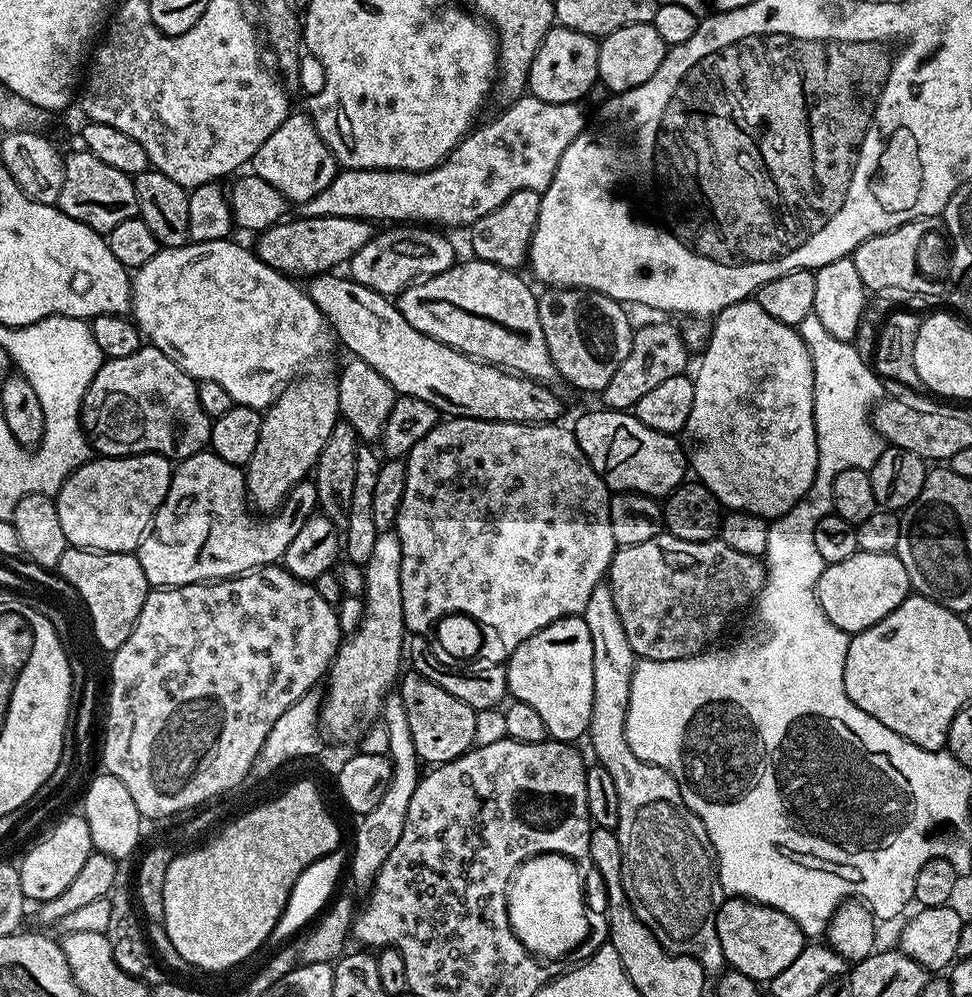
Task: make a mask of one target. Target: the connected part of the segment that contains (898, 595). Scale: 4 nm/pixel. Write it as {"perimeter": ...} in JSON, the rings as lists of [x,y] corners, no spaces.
{"perimeter":[[[857,550],[846,562],[827,565],[818,578],[816,597],[830,622],[843,632],[855,634],[877,624],[913,591],[906,566],[895,554],[866,554]]]}

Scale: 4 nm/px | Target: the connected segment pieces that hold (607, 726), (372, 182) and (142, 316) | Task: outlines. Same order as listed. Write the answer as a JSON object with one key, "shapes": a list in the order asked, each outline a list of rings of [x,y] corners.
{"shapes":[[[[602,582],[594,594],[590,594],[590,602],[586,602],[582,615],[586,626],[590,626],[590,638],[594,642],[594,706],[586,736],[592,739],[595,763],[610,770],[610,778],[614,778],[614,787],[618,789],[618,826],[614,831],[622,846],[622,886],[626,890],[626,898],[637,918],[652,931],[667,952],[673,956],[694,958],[703,966],[705,973],[720,974],[725,971],[726,965],[716,933],[716,915],[726,899],[726,893],[720,884],[720,865],[716,863],[710,834],[706,834],[706,826],[698,814],[686,806],[676,779],[662,766],[638,758],[626,742],[626,714],[638,657],[626,638],[626,630],[622,630],[622,618],[618,618],[614,594],[607,583]]],[[[525,94],[521,96],[519,100],[511,101],[511,103],[507,105],[508,109],[506,109],[497,120],[492,120],[489,124],[484,125],[481,123],[479,127],[469,132],[463,142],[438,166],[427,168],[425,172],[378,170],[377,168],[374,170],[345,168],[337,171],[336,177],[330,182],[330,186],[326,186],[326,190],[322,190],[322,194],[314,194],[314,198],[305,200],[299,205],[299,215],[313,216],[314,218],[350,218],[351,220],[367,220],[369,222],[377,222],[376,220],[388,220],[384,222],[421,222],[426,226],[449,224],[452,228],[460,228],[463,224],[464,227],[471,226],[474,222],[478,222],[478,218],[482,218],[482,214],[490,214],[490,210],[498,210],[498,206],[502,206],[502,202],[506,202],[506,198],[510,198],[510,194],[514,194],[518,190],[534,190],[541,194],[547,190],[550,186],[550,182],[554,178],[554,170],[558,170],[558,162],[562,162],[562,154],[566,154],[566,146],[570,146],[570,142],[574,142],[574,138],[578,138],[578,134],[582,134],[589,127],[588,112],[583,108],[584,106],[585,105],[580,102],[574,104],[570,102],[542,102],[537,96]]],[[[234,240],[189,242],[180,248],[161,248],[146,266],[135,269],[131,277],[130,316],[143,339],[165,352],[187,376],[197,382],[218,382],[230,394],[233,405],[264,410],[327,346],[330,329],[318,306],[314,306],[301,285],[300,288],[296,285],[299,283],[295,279],[266,266],[251,247],[243,248]]]]}

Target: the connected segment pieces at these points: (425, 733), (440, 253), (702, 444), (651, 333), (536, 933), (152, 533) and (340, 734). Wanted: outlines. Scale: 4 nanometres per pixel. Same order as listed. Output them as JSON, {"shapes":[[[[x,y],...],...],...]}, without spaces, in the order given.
{"shapes":[[[[411,670],[405,671],[398,684],[398,695],[406,706],[406,722],[410,722],[414,750],[425,765],[435,766],[450,762],[464,755],[476,744],[474,722],[477,709],[466,706],[466,702],[454,698],[454,694],[430,682],[430,678],[422,678],[422,674]]],[[[388,226],[385,232],[377,231],[371,240],[352,255],[351,279],[362,286],[370,286],[378,294],[389,298],[399,297],[405,288],[430,276],[450,270],[457,263],[456,248],[442,236],[441,231],[426,226]]],[[[754,298],[739,300],[723,308],[715,317],[708,333],[708,343],[702,349],[704,357],[694,371],[694,406],[690,406],[690,418],[686,436],[692,439],[690,448],[690,468],[696,471],[695,479],[714,493],[725,509],[737,512],[749,512],[752,516],[775,518],[784,516],[805,496],[816,477],[818,466],[818,446],[816,445],[816,427],[814,426],[814,366],[808,353],[806,342],[793,325],[778,322],[778,318],[770,318],[762,306]]],[[[644,324],[632,333],[630,354],[622,358],[622,366],[614,370],[614,378],[606,382],[602,393],[603,407],[608,410],[635,409],[638,398],[644,397],[654,386],[666,382],[666,378],[674,378],[685,371],[690,349],[684,343],[679,327],[672,324]]],[[[544,852],[541,856],[532,856],[526,862],[518,866],[518,870],[512,875],[512,881],[508,883],[508,925],[514,930],[518,942],[526,946],[526,950],[541,961],[556,960],[559,956],[564,956],[567,952],[575,950],[579,944],[583,945],[590,935],[590,923],[588,924],[588,908],[584,905],[584,880],[580,877],[581,869],[569,856],[563,856],[557,852]]],[[[211,450],[195,452],[175,465],[170,490],[166,490],[162,506],[156,512],[144,540],[134,553],[142,566],[142,574],[146,574],[152,588],[173,588],[228,580],[231,576],[251,572],[253,568],[283,561],[286,546],[290,546],[290,541],[296,537],[298,530],[302,530],[302,522],[306,522],[306,518],[317,511],[315,483],[308,478],[300,480],[288,491],[287,498],[279,508],[267,518],[257,518],[250,511],[244,474],[245,469],[241,465],[226,462],[226,458],[218,458],[218,454]]],[[[394,530],[376,535],[374,551],[362,566],[364,571],[364,617],[359,628],[341,643],[332,659],[323,685],[322,703],[318,708],[318,724],[323,735],[340,744],[355,745],[368,729],[377,723],[383,711],[385,696],[395,685],[404,658],[406,629],[402,614],[401,540]]]]}

